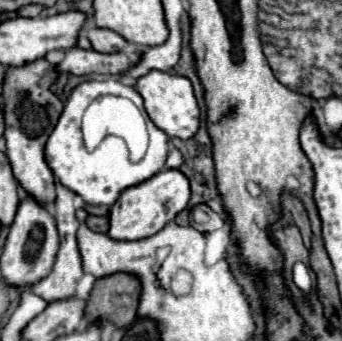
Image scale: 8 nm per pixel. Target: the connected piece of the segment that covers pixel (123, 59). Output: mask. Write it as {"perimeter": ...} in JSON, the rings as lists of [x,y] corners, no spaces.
{"perimeter":[[[71,48],[65,56],[63,62],[57,64],[59,72],[71,72],[77,76],[87,76],[87,74],[113,74],[117,76],[119,72],[127,70],[131,64],[139,60],[139,50],[133,54],[101,54],[95,50],[81,50],[81,48]]]}

